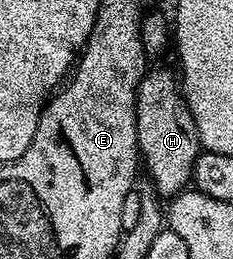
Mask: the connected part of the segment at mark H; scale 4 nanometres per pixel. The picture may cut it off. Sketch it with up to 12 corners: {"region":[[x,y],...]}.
{"region":[[178,78],[136,89],[138,158],[157,195],[192,182],[202,153]]}

